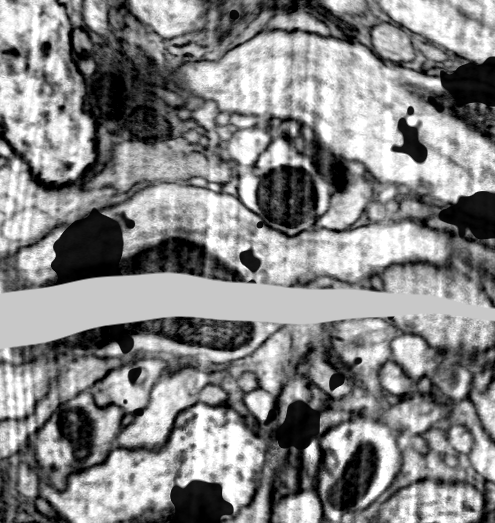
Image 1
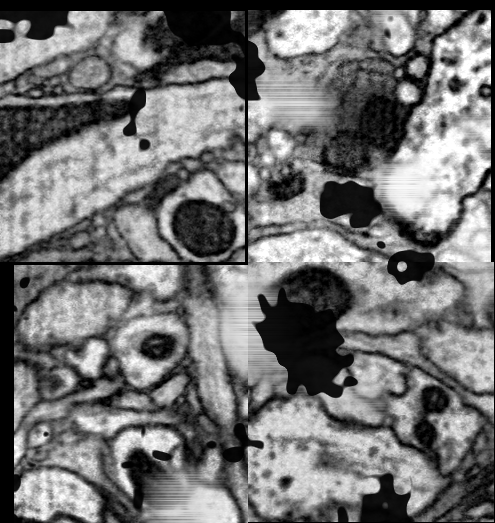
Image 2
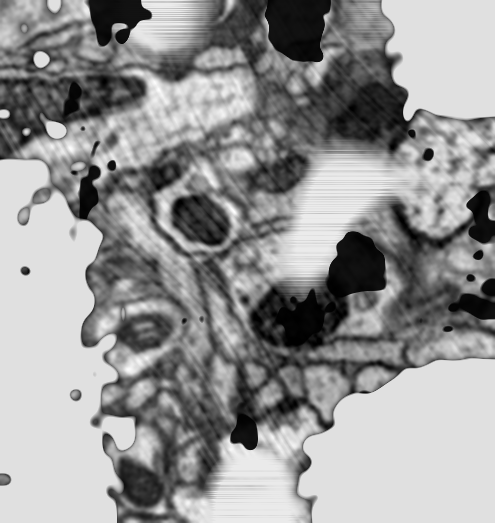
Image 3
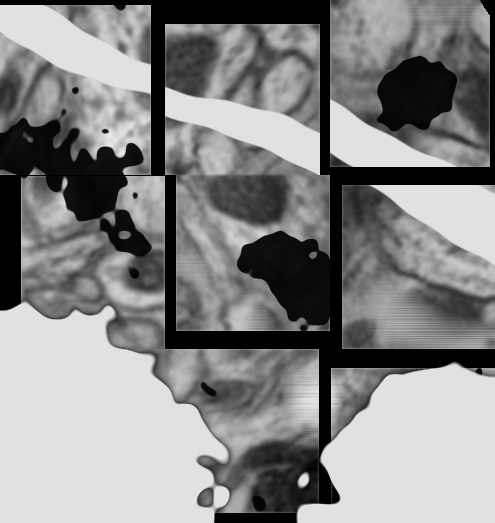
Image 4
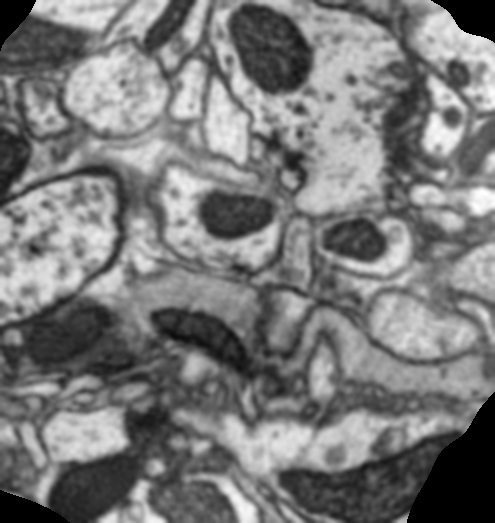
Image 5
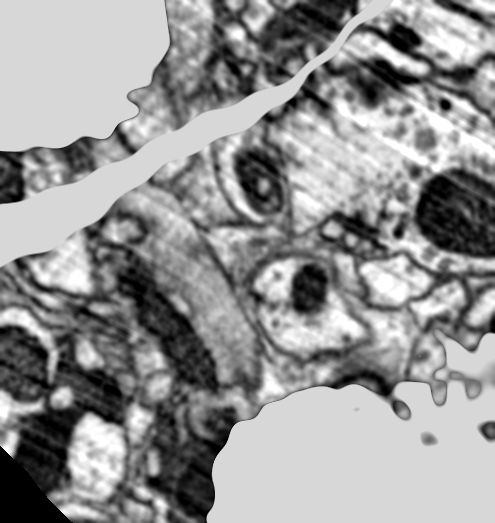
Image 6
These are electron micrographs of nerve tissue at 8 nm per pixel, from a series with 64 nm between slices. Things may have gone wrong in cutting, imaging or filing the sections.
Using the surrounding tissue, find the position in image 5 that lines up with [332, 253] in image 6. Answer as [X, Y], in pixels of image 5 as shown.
[266, 191]

